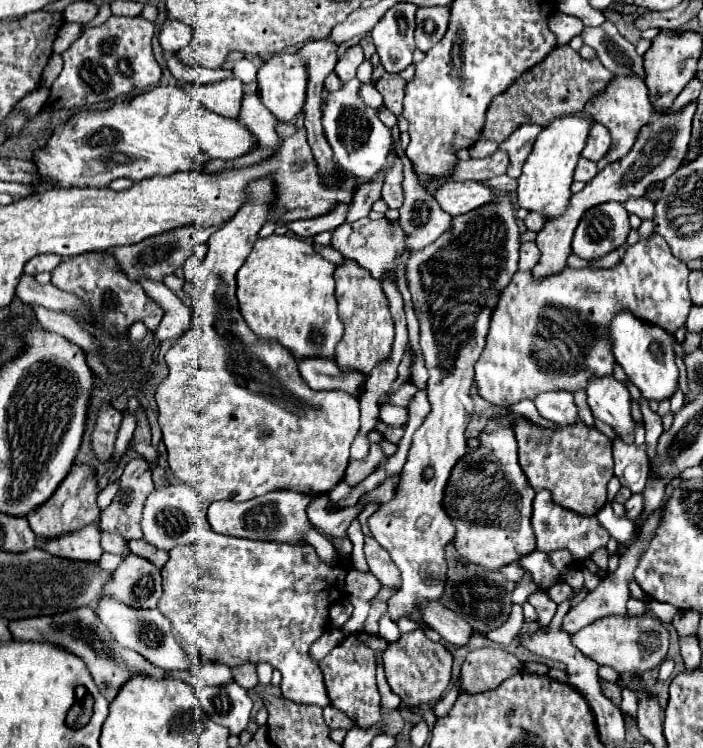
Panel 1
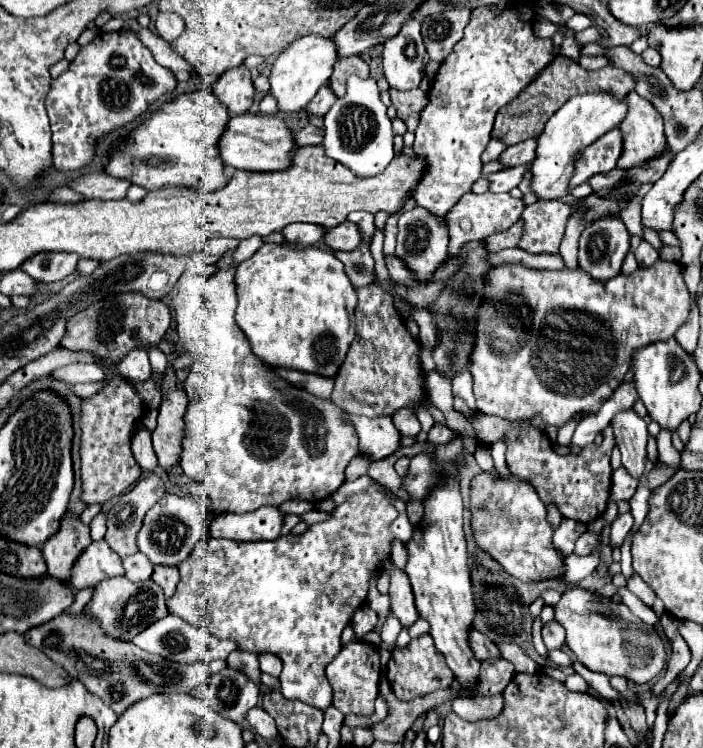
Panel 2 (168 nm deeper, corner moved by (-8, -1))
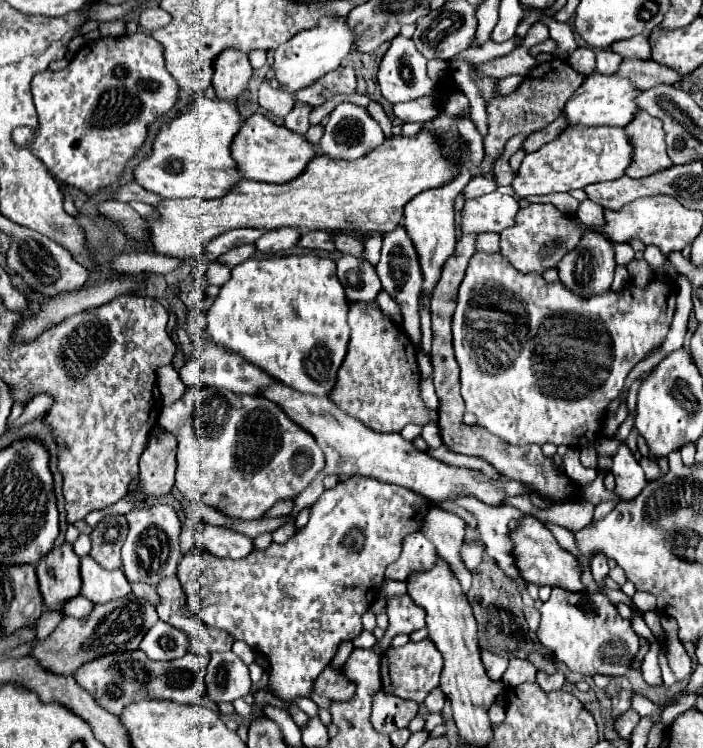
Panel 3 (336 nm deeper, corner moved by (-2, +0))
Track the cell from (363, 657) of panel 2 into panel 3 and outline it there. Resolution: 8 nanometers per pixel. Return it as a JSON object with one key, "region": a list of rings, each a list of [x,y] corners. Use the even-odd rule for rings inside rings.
{"region":[[[326,668],[318,678],[314,680],[314,692],[310,694],[310,700],[316,702],[320,708],[330,708],[332,700],[350,700],[356,692],[356,686],[334,668]]]}

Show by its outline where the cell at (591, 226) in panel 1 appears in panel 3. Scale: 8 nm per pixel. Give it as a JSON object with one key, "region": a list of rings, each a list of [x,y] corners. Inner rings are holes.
{"region":[[[586,234],[582,244],[578,244],[578,250],[572,250],[570,254],[562,258],[562,262],[558,264],[558,276],[560,276],[560,282],[570,292],[574,292],[580,298],[590,298],[590,296],[598,296],[610,290],[614,268],[616,268],[614,246],[610,246],[610,242],[602,238],[602,234]]]}

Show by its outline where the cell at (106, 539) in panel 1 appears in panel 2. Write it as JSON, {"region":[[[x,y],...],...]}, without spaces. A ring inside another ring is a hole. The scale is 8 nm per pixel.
{"region":[[[140,551],[124,557],[124,569],[126,569],[126,577],[132,581],[144,581],[152,575],[152,563]]]}

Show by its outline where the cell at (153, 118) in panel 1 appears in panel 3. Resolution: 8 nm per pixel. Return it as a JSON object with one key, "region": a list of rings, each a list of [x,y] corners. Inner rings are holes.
{"region":[[[198,96],[182,114],[164,124],[154,140],[150,156],[136,168],[136,182],[162,198],[222,198],[244,176],[232,160],[230,146],[242,126],[234,102]]]}

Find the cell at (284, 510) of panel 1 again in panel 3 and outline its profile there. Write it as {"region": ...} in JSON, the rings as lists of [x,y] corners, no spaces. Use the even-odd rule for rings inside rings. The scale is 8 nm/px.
{"region":[[[204,526],[200,532],[204,546],[198,546],[200,550],[216,556],[216,558],[246,558],[252,550],[252,540],[246,536],[240,536],[236,532],[230,532],[226,528],[218,526]]]}

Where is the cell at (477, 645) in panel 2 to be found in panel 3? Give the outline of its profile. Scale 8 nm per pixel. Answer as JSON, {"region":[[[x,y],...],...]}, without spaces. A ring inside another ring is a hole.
{"region":[[[484,650],[482,652],[482,662],[486,666],[486,674],[488,674],[490,680],[494,680],[494,682],[502,680],[502,676],[506,672],[506,666],[508,666],[508,660],[506,658],[500,658],[500,656]]]}

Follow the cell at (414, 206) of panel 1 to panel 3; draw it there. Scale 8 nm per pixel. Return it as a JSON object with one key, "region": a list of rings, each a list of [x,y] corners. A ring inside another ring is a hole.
{"region":[[[402,228],[392,230],[384,236],[382,244],[382,256],[376,266],[376,272],[382,280],[382,290],[388,292],[400,306],[402,312],[402,328],[408,334],[412,344],[420,344],[420,314],[418,314],[418,296],[422,288],[422,272],[418,270],[418,254],[414,254],[414,246],[410,244],[410,238],[406,238],[406,232]]]}

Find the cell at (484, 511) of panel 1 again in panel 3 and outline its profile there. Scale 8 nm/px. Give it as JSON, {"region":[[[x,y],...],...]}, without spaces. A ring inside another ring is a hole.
{"region":[[[524,516],[518,522],[518,530],[512,532],[510,538],[514,542],[514,558],[516,558],[520,576],[526,582],[532,582],[536,586],[552,586],[552,588],[558,586],[568,592],[586,592],[586,586],[580,580],[582,566],[580,566],[578,558],[572,552],[564,550],[556,542],[552,532],[544,528],[544,524],[540,520],[536,520],[534,516]]]}

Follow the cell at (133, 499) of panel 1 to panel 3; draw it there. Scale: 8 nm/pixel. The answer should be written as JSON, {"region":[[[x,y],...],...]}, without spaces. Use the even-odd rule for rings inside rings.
{"region":[[[122,514],[106,516],[90,534],[92,550],[90,556],[106,570],[116,570],[122,566],[120,548],[126,540],[126,518]]]}

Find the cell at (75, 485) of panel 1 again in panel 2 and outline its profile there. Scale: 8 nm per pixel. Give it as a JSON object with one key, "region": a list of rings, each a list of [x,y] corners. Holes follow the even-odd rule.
{"region":[[[68,511],[60,521],[58,533],[54,533],[42,545],[48,573],[56,575],[58,579],[70,579],[70,567],[76,561],[76,555],[80,555],[88,543],[92,543],[90,527]]]}

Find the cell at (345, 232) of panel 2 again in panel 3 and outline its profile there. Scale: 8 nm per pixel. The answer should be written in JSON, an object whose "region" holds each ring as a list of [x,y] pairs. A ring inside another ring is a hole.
{"region":[[[306,232],[300,236],[298,242],[300,248],[308,248],[308,250],[326,250],[332,252],[334,250],[334,234],[330,232]]]}

